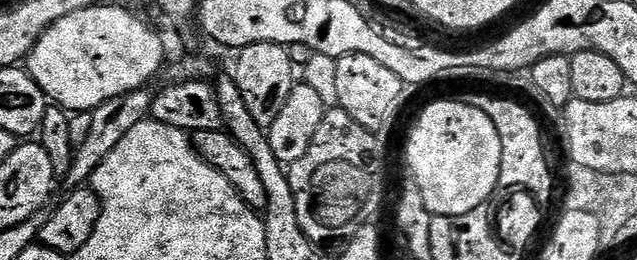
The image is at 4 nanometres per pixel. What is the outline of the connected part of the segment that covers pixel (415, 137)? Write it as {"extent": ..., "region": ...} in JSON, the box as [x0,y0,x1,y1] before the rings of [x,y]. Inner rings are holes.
{"extent":[405,99,500,215],"region":[[[437,99],[434,103],[429,103],[421,111],[421,116],[413,123],[413,128],[409,131],[409,144],[405,147],[405,163],[409,166],[411,174],[411,182],[419,185],[419,193],[423,193],[423,205],[427,205],[427,209],[435,215],[466,215],[471,213],[471,209],[475,209],[479,205],[483,205],[487,201],[487,197],[491,197],[491,193],[498,187],[500,175],[500,141],[499,133],[495,133],[495,125],[491,125],[491,117],[487,117],[487,113],[483,113],[479,109],[475,109],[469,102],[457,99]]]}

